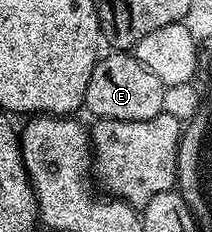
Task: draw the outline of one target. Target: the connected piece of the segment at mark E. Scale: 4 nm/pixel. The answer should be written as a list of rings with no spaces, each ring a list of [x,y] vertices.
[[[112,52],[98,57],[95,68],[91,72],[91,80],[87,83],[87,96],[84,109],[90,110],[94,119],[123,120],[138,122],[151,120],[163,112],[163,92],[166,86],[132,53]]]

